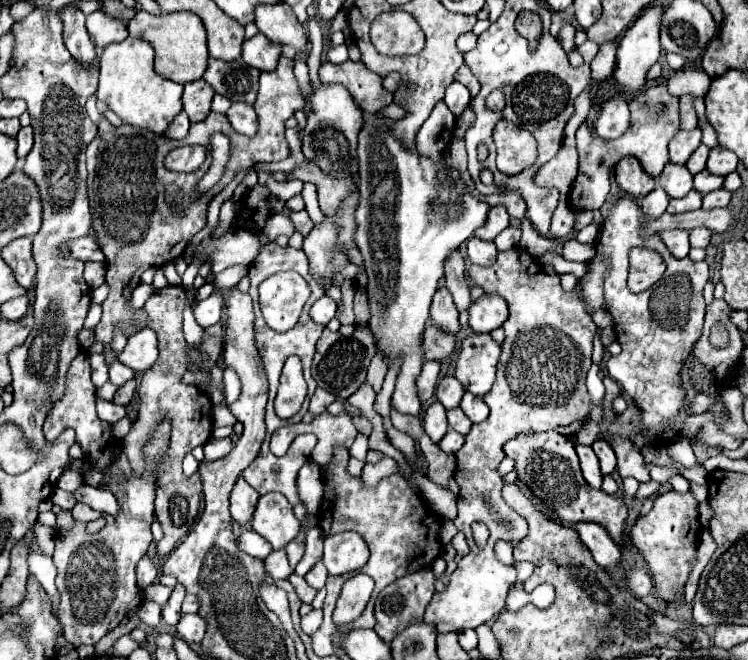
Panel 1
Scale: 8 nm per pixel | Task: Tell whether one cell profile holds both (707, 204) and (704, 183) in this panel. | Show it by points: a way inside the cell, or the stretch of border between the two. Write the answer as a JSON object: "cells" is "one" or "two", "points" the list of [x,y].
{"cells":"two","points":[[703,195],[709,194],[710,192],[719,190],[723,187]]}

